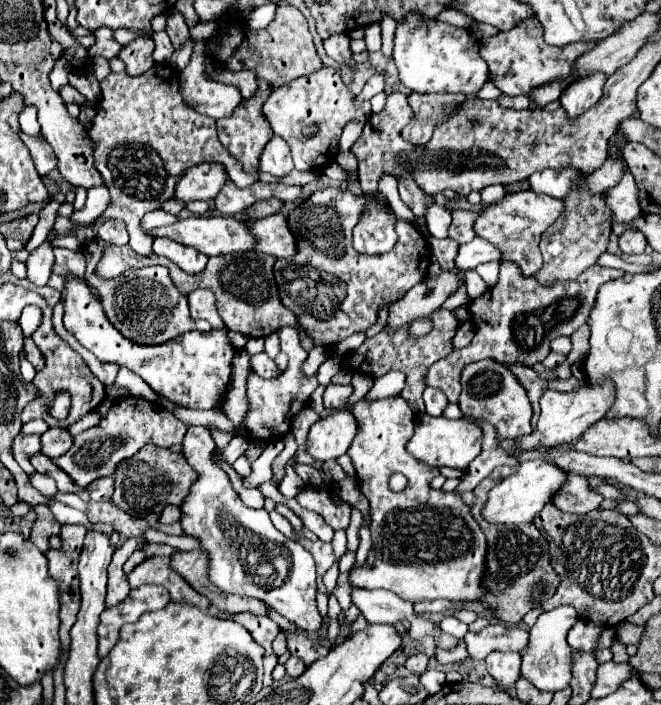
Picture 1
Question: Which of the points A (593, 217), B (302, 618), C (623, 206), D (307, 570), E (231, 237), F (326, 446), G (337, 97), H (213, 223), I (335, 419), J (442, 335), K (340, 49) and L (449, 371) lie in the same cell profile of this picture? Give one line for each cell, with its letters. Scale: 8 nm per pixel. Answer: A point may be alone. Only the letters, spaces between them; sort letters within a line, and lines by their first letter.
A
B D
C
E H
F I
G
J
K
L

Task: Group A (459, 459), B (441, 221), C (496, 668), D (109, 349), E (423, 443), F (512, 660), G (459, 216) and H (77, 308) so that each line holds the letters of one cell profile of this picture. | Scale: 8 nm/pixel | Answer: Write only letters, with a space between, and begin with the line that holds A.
A E
B
C F
D H
G

